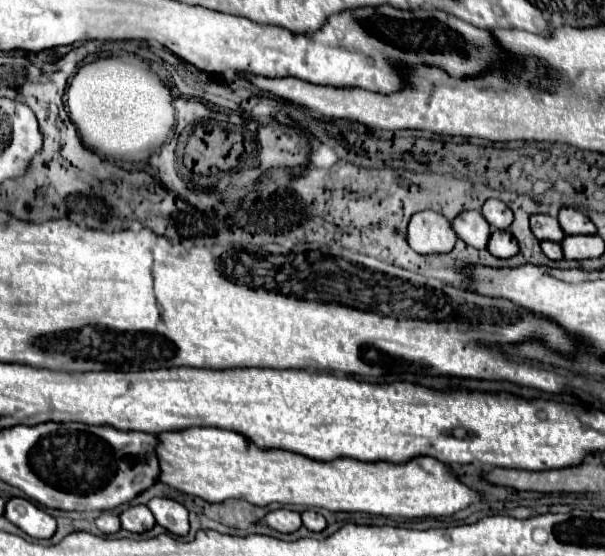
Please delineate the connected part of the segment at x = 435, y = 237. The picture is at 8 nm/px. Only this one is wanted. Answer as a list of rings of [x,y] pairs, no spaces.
[[[419,211],[409,221],[407,241],[413,251],[423,255],[449,253],[457,241],[457,235],[441,213]]]

